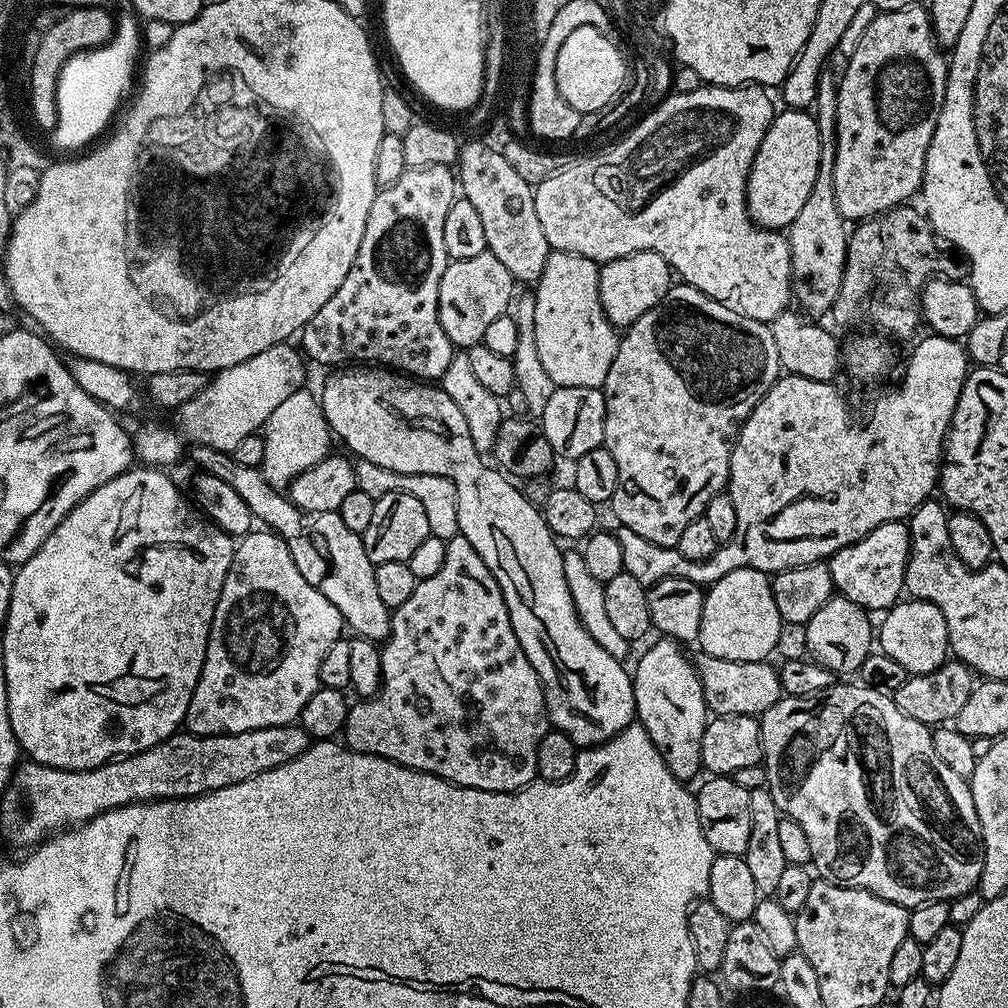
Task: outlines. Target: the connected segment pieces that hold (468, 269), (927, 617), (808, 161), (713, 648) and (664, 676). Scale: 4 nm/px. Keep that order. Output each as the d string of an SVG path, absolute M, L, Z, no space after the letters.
M490 251L474 258L449 260L438 290L438 318L452 345L467 350L473 344L481 343L488 327L509 311L514 300L512 287L514 281L510 270L506 270L506 266L502 266Z
M901 599L887 609L886 620L878 633L878 648L881 653L894 659L905 668L908 676L930 674L949 659L948 631L942 610L925 600Z
M808 110L777 111L772 117L772 125L768 127L758 146L758 154L754 158L748 175L748 213L752 221L760 228L787 229L788 225L794 222L794 218L798 218L802 205L810 195L810 190L814 186L814 178L818 178L819 161L820 139L815 115Z
M753 568L732 570L705 593L698 646L705 655L727 661L765 661L775 653L782 624L769 575Z
M667 638L657 639L657 644L652 644L640 656L636 664L636 672L631 673L634 702L636 703L635 719L650 734L650 742L662 754L670 774L674 778L685 782L692 782L696 775L702 772L702 734L706 730L710 713L708 703L702 690L702 682L696 673L695 663L684 657L685 649L677 641Z

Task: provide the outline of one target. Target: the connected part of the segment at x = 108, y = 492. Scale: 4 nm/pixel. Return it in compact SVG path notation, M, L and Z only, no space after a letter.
M133 466L120 476L115 476L110 482L98 486L89 496L82 498L82 502L78 502L78 506L74 506L74 510L70 510L70 514L66 514L66 518L62 518L62 522L58 522L58 526L54 526L50 538L46 538L46 542L42 542L42 546L38 546L36 553L25 564L21 564L15 569L14 590L10 594L10 610L8 611L6 622L2 626L2 632L4 632L4 668L2 668L2 674L6 678L8 713L10 714L12 733L20 746L21 753L31 763L43 764L45 768L61 768L67 772L94 770L98 766L110 763L111 760L119 760L122 756L133 756L142 750L150 750L150 746L158 746L158 742L175 736L184 723L186 710L190 706L190 698L194 694L194 686L198 686L198 678L202 674L204 655L206 654L214 610L218 606L218 598L222 594L222 586L226 582L226 574L232 565L232 559L236 553L236 544L233 537L229 536L227 532L223 532L217 524L212 523L211 520L201 515L189 501L188 505L184 501L183 494L176 489L175 482L164 472L167 471L161 470L156 466Z

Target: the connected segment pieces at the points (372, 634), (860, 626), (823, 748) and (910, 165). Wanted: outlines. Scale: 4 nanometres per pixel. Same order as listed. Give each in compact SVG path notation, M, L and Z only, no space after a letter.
M205 444L195 445L191 449L192 460L203 471L222 478L222 482L230 482L234 490L250 506L253 517L260 520L265 529L271 530L280 536L288 544L290 554L294 558L294 566L298 566L298 574L314 586L334 606L338 606L340 615L344 617L345 625L353 628L355 635L362 640L383 642L387 640L392 625L392 612L382 602L374 582L374 570L376 565L370 562L366 554L364 537L361 533L350 530L346 522L342 522L339 512L322 512L311 517L309 524L304 524L305 517L300 509L292 505L283 491L272 488L259 468L250 466L238 466L238 462L232 460L231 455L214 450Z
M834 594L804 625L808 656L833 674L859 673L867 656L874 652L874 633L870 628L868 609Z
M834 682L828 688L809 696L784 696L758 719L764 751L762 767L768 779L766 785L768 793L770 798L774 798L774 806L778 806L781 817L798 822L798 826L802 826L802 831L806 833L806 842L810 842L811 867L819 879L828 880L838 886L866 890L878 898L886 898L886 902L894 902L909 910L939 900L950 902L962 894L973 891L979 885L984 847L969 781L963 776L954 774L954 770L948 769L938 759L938 754L934 754L932 728L922 722L914 722L914 718L906 718L906 714L898 710L896 701L891 695L885 694L879 687L865 687L860 682L854 684Z
M912 3L908 8L894 10L893 12L880 12L870 22L858 48L852 56L847 57L844 68L844 77L838 80L838 122L836 123L836 157L834 158L834 202L838 202L838 210L844 215L845 221L863 222L879 216L882 212L903 205L912 195L921 191L924 183L924 167L926 166L926 150L930 150L930 138L934 138L934 126L938 126L938 114L942 110L942 102L946 94L946 82L948 81L949 57L945 55L939 44L936 43L936 35L932 32L932 18L928 15L927 7L919 3Z

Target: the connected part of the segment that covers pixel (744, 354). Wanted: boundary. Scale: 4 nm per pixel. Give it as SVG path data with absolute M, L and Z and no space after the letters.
M683 282L673 283L664 296L664 301L642 314L638 322L634 322L620 336L618 354L614 354L614 362L610 362L610 374L606 374L606 382L602 389L606 402L606 426L604 427L603 447L610 454L614 454L614 462L618 462L618 490L614 490L610 501L610 509L620 519L623 527L634 530L634 534L642 534L646 542L654 542L663 548L674 548L678 538L690 522L703 517L710 498L714 498L719 492L725 491L729 481L730 458L732 446L740 428L744 425L751 412L762 402L762 398L776 385L780 379L782 369L778 350L774 347L774 334L771 327L765 321L746 318L741 312L730 310L722 302L702 294L702 290L692 288Z

